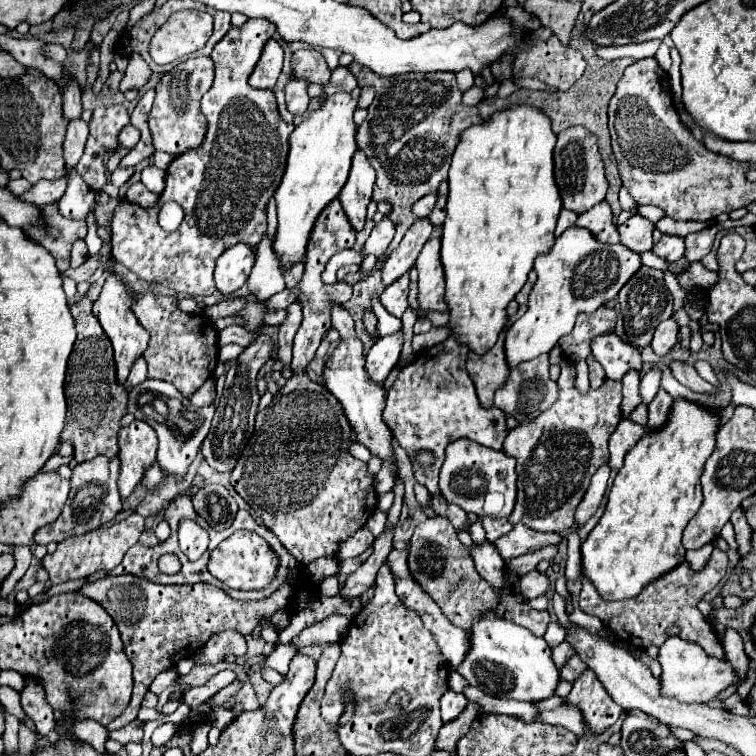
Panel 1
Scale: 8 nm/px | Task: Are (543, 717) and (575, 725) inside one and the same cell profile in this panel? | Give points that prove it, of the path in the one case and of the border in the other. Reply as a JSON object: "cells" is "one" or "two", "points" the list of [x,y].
{"cells":"one","points":[[559,717]]}

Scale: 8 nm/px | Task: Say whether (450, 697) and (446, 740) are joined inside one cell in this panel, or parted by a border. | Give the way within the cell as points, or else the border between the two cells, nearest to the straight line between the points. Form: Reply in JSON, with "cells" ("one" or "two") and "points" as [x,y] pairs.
{"cells":"two","points":[[444,724],[457,720],[457,717],[460,717],[461,713],[464,713],[465,707],[467,707],[467,705],[470,702]]}

